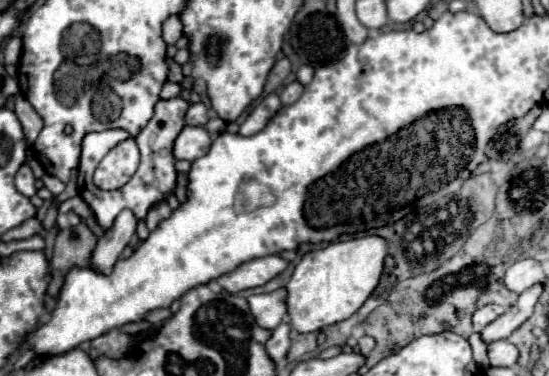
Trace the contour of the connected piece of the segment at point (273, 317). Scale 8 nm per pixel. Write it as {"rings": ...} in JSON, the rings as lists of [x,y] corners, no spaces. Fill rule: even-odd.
{"rings":[[[279,288],[269,294],[253,294],[247,298],[257,324],[267,330],[273,330],[283,320],[285,312],[287,312],[285,300],[287,300],[285,288]]]}

